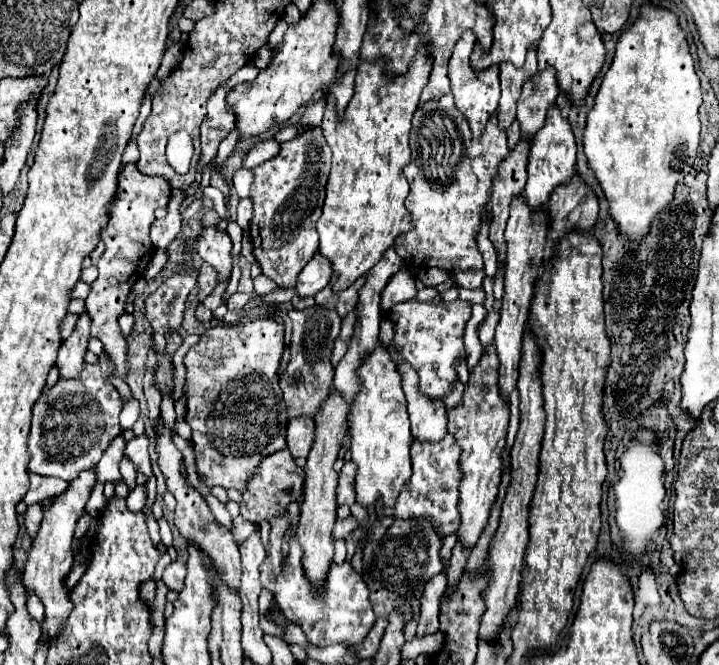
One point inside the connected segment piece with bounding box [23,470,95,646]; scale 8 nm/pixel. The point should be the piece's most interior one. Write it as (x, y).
(50, 559)

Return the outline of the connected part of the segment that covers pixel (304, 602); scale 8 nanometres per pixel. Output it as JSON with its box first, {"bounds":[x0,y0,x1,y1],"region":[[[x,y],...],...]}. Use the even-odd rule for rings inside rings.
{"bounds":[261,502,375,646],"region":[[[297,502],[289,504],[289,510],[287,510],[285,516],[277,516],[277,520],[271,520],[269,552],[267,552],[265,562],[261,564],[261,584],[263,584],[263,588],[269,588],[273,592],[281,614],[289,622],[299,624],[311,644],[315,644],[315,646],[329,646],[329,644],[341,644],[341,642],[359,644],[375,622],[375,614],[373,614],[373,608],[371,608],[371,602],[369,602],[367,584],[361,580],[361,576],[353,570],[353,566],[349,562],[343,562],[341,566],[333,564],[331,572],[327,576],[325,598],[315,600],[311,596],[311,586],[305,580],[305,574],[303,574],[303,568],[301,568],[301,546],[297,544],[295,530],[293,530],[293,536],[289,540],[289,558],[283,564],[281,540],[283,540],[283,534],[287,530],[287,524],[295,526],[297,522],[299,522],[299,504]]]}

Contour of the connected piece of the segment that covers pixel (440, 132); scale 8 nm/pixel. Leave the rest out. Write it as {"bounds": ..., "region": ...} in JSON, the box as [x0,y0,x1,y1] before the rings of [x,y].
{"bounds":[395,94,509,276],"region":[[[447,94],[437,102],[425,104],[425,108],[417,108],[413,116],[413,128],[411,128],[411,162],[405,166],[405,176],[409,180],[411,192],[405,200],[405,206],[413,220],[413,230],[405,236],[397,238],[395,252],[401,256],[401,260],[407,266],[419,266],[419,268],[441,268],[447,270],[451,276],[467,270],[483,270],[483,256],[477,248],[477,234],[481,228],[481,216],[485,206],[491,200],[491,188],[493,180],[497,176],[499,164],[509,154],[507,148],[507,136],[497,126],[497,114],[489,118],[489,124],[481,136],[481,140],[473,138],[469,132],[469,126],[465,118],[457,112],[453,104],[453,96]]]}

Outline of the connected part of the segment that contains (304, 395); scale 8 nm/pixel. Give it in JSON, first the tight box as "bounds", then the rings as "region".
{"bounds":[279,306,341,418],"region":[[[317,306],[305,308],[301,312],[291,310],[289,318],[293,322],[291,344],[289,344],[291,358],[287,362],[287,368],[279,376],[279,386],[283,390],[283,400],[289,418],[299,418],[299,416],[313,418],[331,390],[331,380],[333,380],[331,352],[335,338],[339,336],[341,330],[341,318],[335,312],[327,312],[325,308],[317,308]]]}

